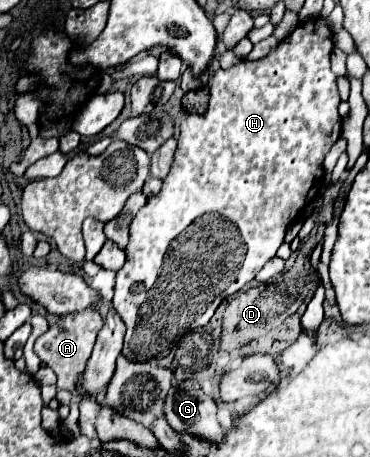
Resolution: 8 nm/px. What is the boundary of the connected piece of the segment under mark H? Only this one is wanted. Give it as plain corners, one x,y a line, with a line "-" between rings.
318,17
318,19
310,19
306,23
300,23
266,57
262,57
258,61
240,63
240,65
230,67
230,69
218,69
214,73
214,77
210,81
208,111
204,115
190,113
186,117
186,121
180,125
178,149
176,149
176,155
174,155
172,169
170,169
168,177
164,179
162,191
160,191
160,195
148,199
148,203
138,211
138,215
134,217
134,221
130,225
130,241
128,241
128,247
126,247
126,263
116,273
116,287
114,287
114,299
112,299
112,307
116,309
116,313
122,317
122,321
128,327
126,337
124,337
124,351
122,351
122,355
126,359
148,361
148,359
154,359
154,357
166,357
182,335
204,327
212,319
216,307
226,297
238,293
248,281
252,281
256,277
256,273
272,257
276,257
276,251
282,245
286,229
290,227
290,223
300,215
300,211
306,205
310,205
310,201
316,197
316,193
320,193
322,181
324,181
324,169
322,169
324,157
342,133
342,119
338,115
340,95
338,95
338,87
336,87
336,75
330,71
330,51
332,49
334,49
332,31

